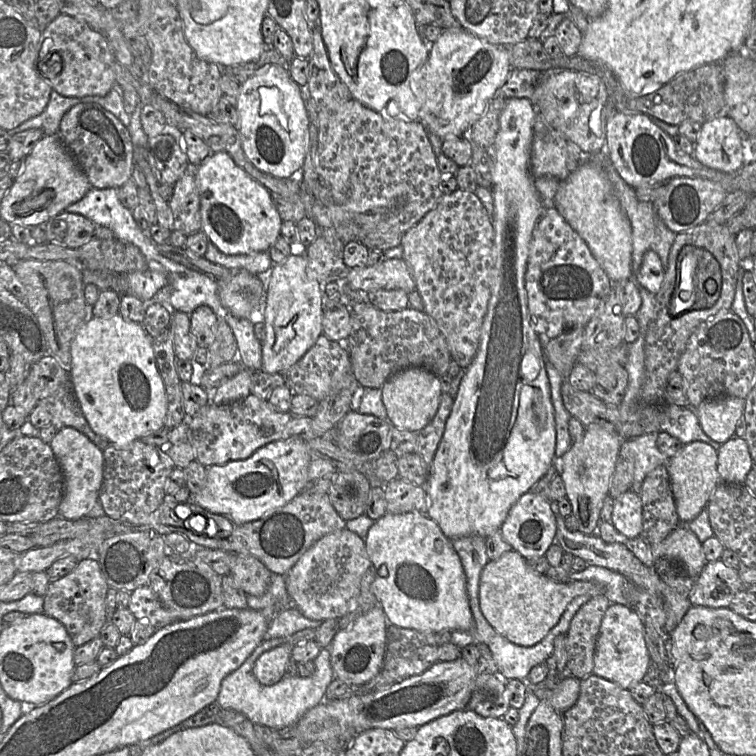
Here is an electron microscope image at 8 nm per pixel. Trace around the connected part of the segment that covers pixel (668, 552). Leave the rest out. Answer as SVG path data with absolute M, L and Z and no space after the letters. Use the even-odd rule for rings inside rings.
M687 524L678 525L664 539L664 553L661 558L674 558L682 562L688 575L697 578L707 560L702 549L702 542Z

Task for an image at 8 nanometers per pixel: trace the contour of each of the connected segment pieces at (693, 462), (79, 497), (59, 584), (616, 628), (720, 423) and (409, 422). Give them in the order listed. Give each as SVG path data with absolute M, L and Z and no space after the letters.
M694 441L684 445L682 450L668 461L671 489L681 523L688 523L699 515L706 507L711 493L720 483L717 456L717 451L709 444Z
M73 427L58 430L49 445L62 468L64 477L59 516L67 520L86 517L99 498L104 471L103 450L98 448L85 434Z
M97 559L79 560L76 567L65 576L50 580L44 597L43 613L61 622L75 647L99 637L107 622L106 595L109 589Z
M611 604L601 622L594 654L593 674L630 690L643 681L651 658L639 615L621 604Z
M721 396L702 402L695 414L707 436L718 443L725 443L734 435L744 407L743 398Z
M415 367L392 375L380 389L388 420L394 427L412 432L420 431L433 419L442 394L440 378L428 370Z

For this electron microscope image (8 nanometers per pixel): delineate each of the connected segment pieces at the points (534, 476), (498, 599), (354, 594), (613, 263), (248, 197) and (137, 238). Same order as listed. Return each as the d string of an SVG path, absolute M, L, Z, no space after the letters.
M508 99L493 143L495 157L492 159L491 192L494 240L489 259L490 299L477 354L465 370L424 486L429 498L427 516L435 520L450 539L470 534L487 537L501 529L513 505L554 465L556 458L555 414L543 357L544 340L531 327L525 288L529 246L534 228L544 212L544 204L531 173L536 113L529 99Z
M512 550L497 560L488 560L479 583L480 609L494 629L514 644L533 646L559 622L568 604L579 595L603 595L602 586L594 581L558 582L527 565L526 558Z
M347 528L329 533L317 540L285 574L289 605L312 620L340 618L356 609L361 580L369 566L364 538Z
M582 163L559 184L553 205L570 226L586 242L591 253L614 283L633 277L632 228L612 186L599 167Z
M224 151L211 153L198 166L189 163L189 169L195 168L195 180L199 193L202 229L209 242L228 255L247 255L254 252L266 252L280 236L282 220L271 198L270 192L252 179Z
M92 187L81 200L69 205L65 211L83 215L96 226L104 226L111 229L115 238L139 248L151 270L163 272L163 267L158 262L158 258L163 255L158 252L145 233L138 227L131 211L122 205L118 197L118 188L101 189Z

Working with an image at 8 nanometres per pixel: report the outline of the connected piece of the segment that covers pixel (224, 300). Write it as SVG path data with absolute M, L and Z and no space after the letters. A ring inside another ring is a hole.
M237 270L217 283L222 305L235 317L250 320L251 314L261 311L264 284L257 275Z

